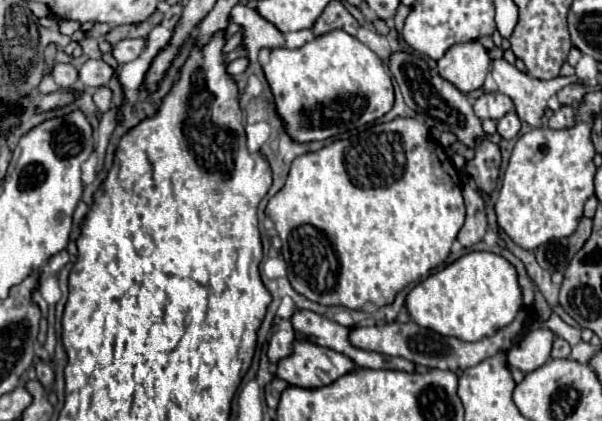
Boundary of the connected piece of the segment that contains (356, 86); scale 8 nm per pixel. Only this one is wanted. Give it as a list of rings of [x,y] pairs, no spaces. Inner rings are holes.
[[[333,30],[323,36],[313,38],[301,48],[275,48],[271,50],[271,60],[263,66],[265,78],[269,82],[275,110],[283,118],[285,130],[293,142],[305,144],[313,140],[337,138],[353,128],[371,124],[385,116],[393,108],[393,84],[391,76],[385,72],[383,60],[355,36],[349,36],[343,30]]]

